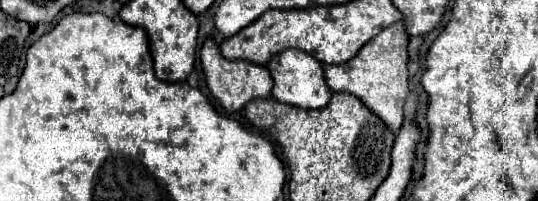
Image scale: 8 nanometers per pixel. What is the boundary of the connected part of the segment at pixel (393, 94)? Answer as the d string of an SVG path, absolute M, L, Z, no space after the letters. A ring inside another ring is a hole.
M404 21L382 29L372 37L350 61L342 65L324 65L324 79L332 91L346 91L356 95L368 109L372 109L396 133L404 121L404 101L408 97L408 33Z

